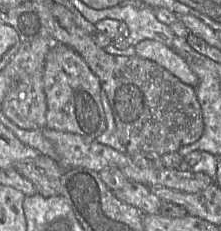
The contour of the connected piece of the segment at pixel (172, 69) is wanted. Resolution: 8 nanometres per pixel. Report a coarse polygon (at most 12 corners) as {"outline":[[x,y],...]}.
{"outline":[[162,42],[136,44],[136,56],[157,63],[187,85],[198,77],[186,60]]}

